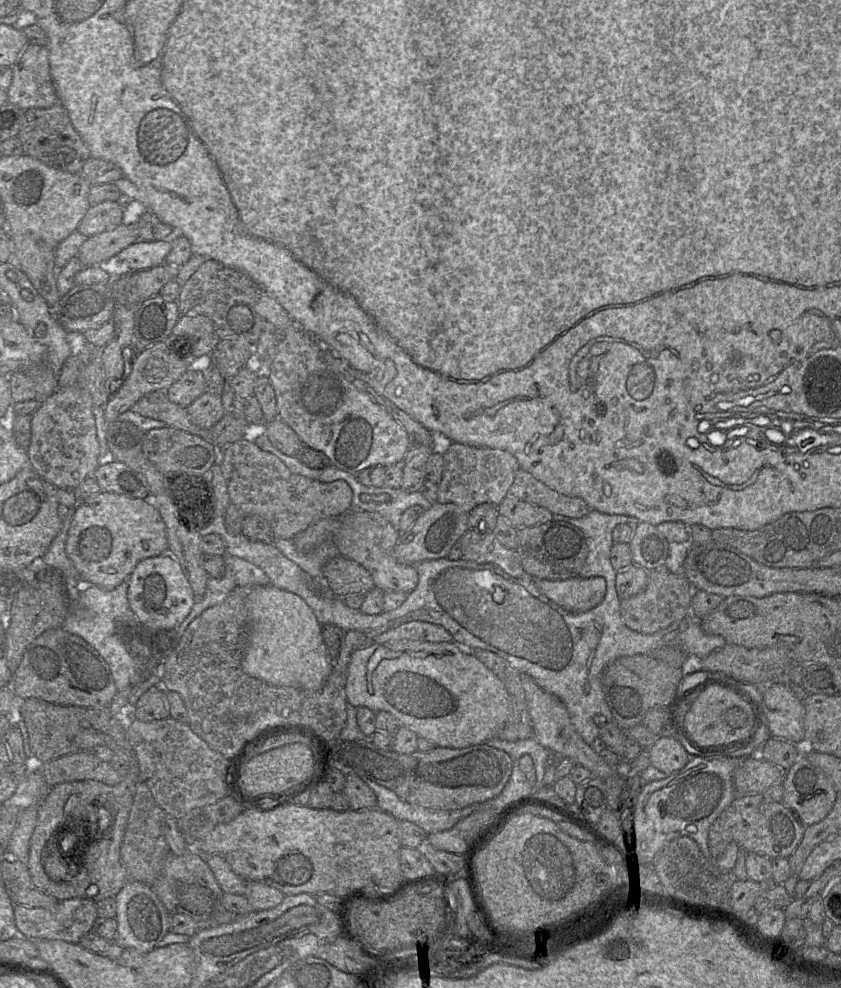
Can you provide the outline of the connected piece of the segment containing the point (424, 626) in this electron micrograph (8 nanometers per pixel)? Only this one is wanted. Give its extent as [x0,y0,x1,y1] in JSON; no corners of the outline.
[373,621,452,644]

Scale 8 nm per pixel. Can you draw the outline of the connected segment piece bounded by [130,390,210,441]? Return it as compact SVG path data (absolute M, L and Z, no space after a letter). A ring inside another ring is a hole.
M157 390L146 394L130 410L210 441L210 429L203 429L195 424L187 409L171 402L166 391Z

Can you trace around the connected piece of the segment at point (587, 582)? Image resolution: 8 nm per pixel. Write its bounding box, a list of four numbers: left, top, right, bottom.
[536,577,606,613]

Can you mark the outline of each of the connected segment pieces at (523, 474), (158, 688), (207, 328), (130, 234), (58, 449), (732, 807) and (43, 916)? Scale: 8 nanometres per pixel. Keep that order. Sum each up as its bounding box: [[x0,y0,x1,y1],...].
[[507,468,591,518],[134,684,169,722],[164,315,220,357],[77,224,137,267],[27,385,100,488],[708,794,805,860],[14,898,96,944]]

